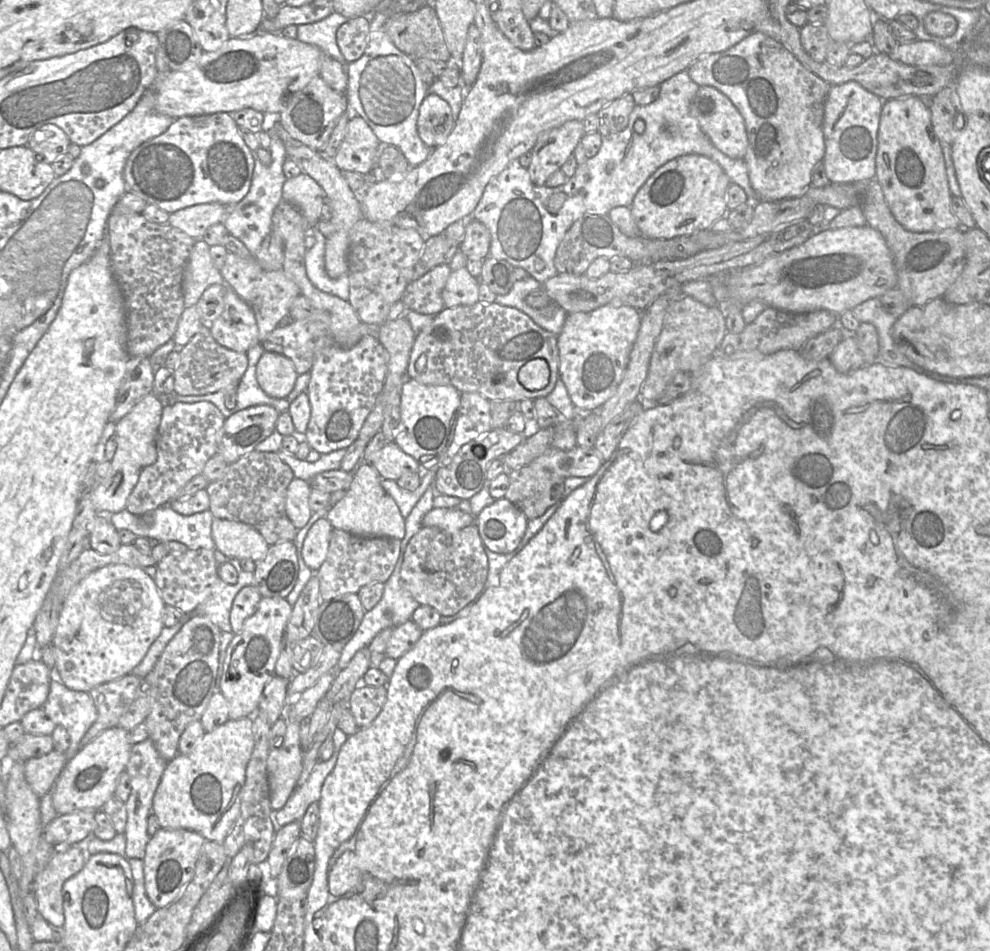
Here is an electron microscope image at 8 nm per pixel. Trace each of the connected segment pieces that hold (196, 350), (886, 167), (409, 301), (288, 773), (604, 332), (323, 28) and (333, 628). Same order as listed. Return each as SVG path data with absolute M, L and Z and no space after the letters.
M203 324L190 341L177 350L180 361L172 372L175 395L205 395L220 390L225 395L236 394L238 384L248 366L247 353L236 352L220 345L213 338L209 324Z
M907 96L884 100L876 155L876 176L885 200L899 223L912 232L937 232L948 228L961 228L951 209L952 193L949 188L942 146L932 128L931 113L921 97Z
M441 264L417 280L411 280L401 299L405 308L420 314L437 315L445 308L442 290L451 272L448 264Z
M286 720L286 733L280 747L271 749L267 758L270 805L273 811L282 809L296 787L303 769L303 751L300 743L300 724Z
M604 305L589 312L567 314L557 335L558 372L579 410L593 410L615 393L626 371L640 322L641 311L628 305Z
M334 12L320 21L298 25L297 39L318 47L325 56L338 61L346 73L349 62L338 47L336 33L339 27L348 20L349 18Z
M345 594L332 600L322 602L316 616L312 636L317 638L323 646L331 646L340 652L358 630L366 613L357 594Z

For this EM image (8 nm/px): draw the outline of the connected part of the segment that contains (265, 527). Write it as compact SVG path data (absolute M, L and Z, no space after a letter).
M252 451L230 464L226 474L207 487L209 511L214 518L253 526L269 545L293 542L299 530L288 518L285 504L288 486L294 478L292 469L277 453Z

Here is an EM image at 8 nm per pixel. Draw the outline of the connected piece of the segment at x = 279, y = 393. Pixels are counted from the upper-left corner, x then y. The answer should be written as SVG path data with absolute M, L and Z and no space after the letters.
M265 351L256 366L259 386L273 398L287 397L297 377L292 360L281 354Z

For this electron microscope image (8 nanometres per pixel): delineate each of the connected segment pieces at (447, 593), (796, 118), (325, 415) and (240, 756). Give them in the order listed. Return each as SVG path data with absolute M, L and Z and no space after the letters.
M475 524L458 531L423 527L409 540L400 570L401 585L421 606L430 606L442 617L457 614L484 591L488 556Z
M755 32L731 48L712 53L694 62L687 70L699 86L713 86L727 96L744 118L749 140L744 157L753 189L760 201L780 201L801 197L811 186L812 170L823 160L825 101L832 85L805 68L782 44Z
M365 335L352 348L334 345L318 350L306 389L311 415L306 432L298 437L320 454L347 449L376 404L386 379L388 358L386 349L372 335Z
M245 717L237 720L229 719L227 722L217 727L213 731L206 732L195 744L193 750L189 754L178 754L175 758L167 762L159 786L155 792L152 805L152 814L157 817L159 825L162 829L187 829L199 833L206 841L223 843L227 835L232 830L240 811L241 791L245 783L246 767L254 747L252 725L252 717Z

